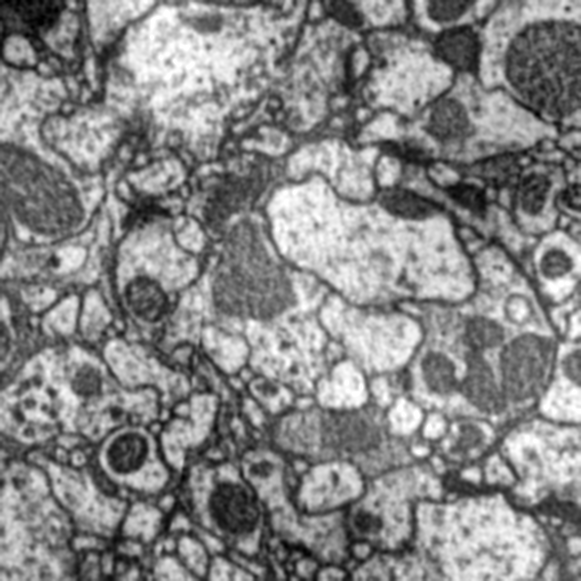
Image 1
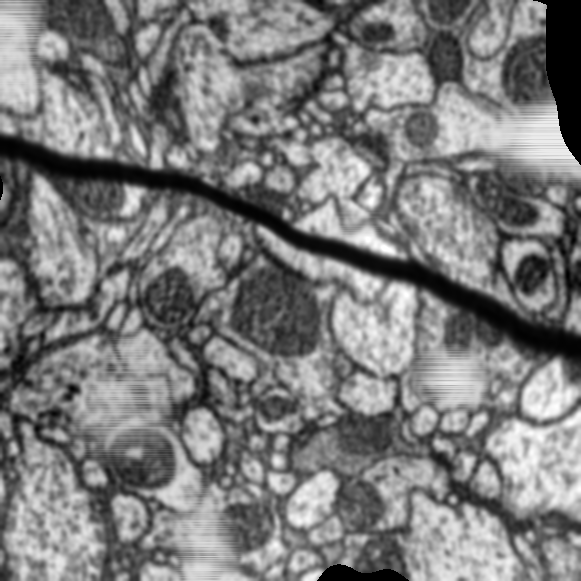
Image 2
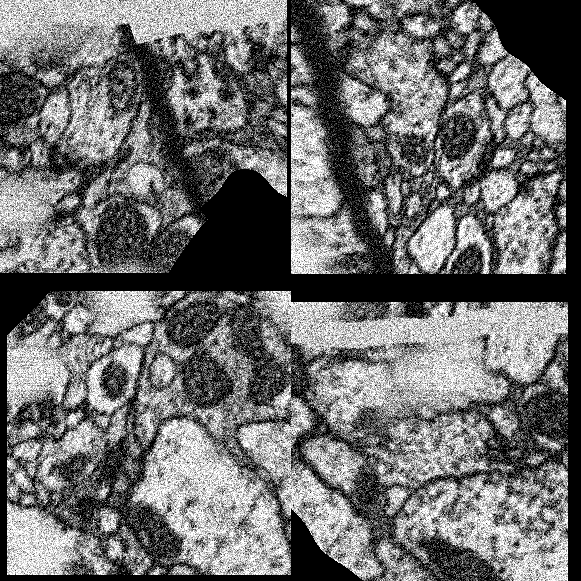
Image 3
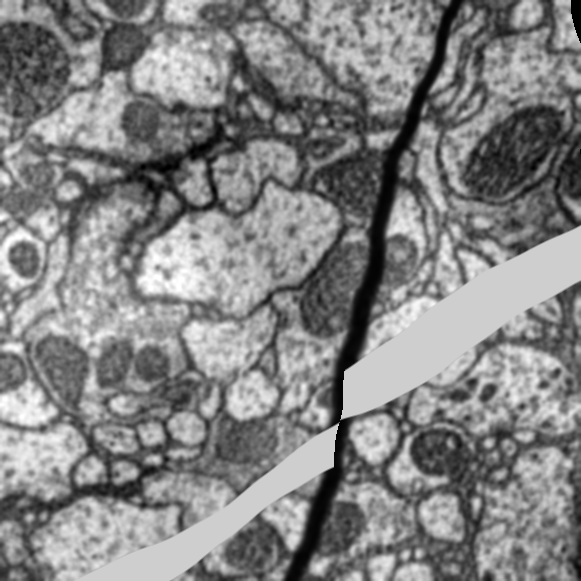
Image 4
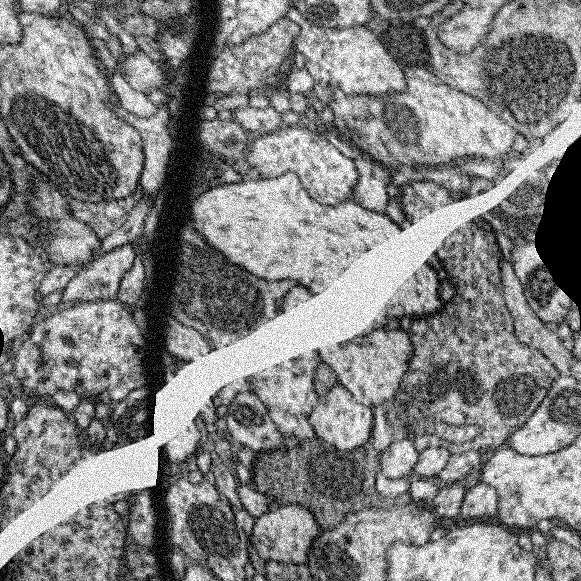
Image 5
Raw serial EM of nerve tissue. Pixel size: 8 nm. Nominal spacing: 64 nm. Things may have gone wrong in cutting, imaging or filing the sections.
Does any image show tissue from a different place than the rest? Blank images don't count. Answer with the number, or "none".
none

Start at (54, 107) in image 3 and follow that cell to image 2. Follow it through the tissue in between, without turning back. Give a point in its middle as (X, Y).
(231, 250)

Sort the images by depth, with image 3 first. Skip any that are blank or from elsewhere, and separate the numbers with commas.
3, 1, 4, 5, 2

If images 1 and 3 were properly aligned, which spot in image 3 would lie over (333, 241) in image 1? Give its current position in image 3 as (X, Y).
(244, 555)

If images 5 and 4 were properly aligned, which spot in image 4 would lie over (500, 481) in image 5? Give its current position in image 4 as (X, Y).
(74, 456)

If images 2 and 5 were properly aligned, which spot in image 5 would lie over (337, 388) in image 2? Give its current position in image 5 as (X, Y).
(311, 404)

